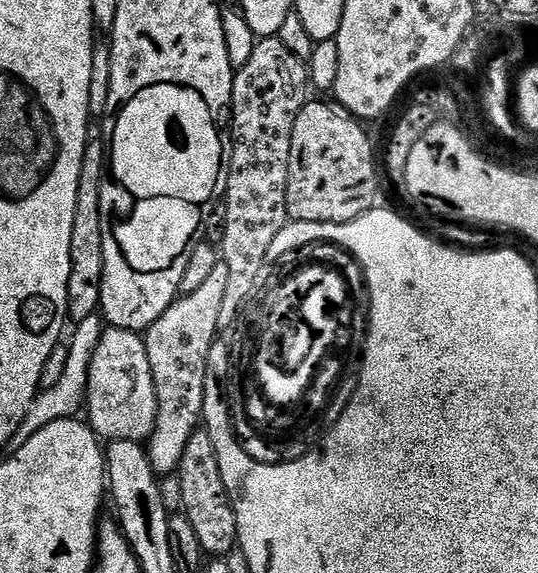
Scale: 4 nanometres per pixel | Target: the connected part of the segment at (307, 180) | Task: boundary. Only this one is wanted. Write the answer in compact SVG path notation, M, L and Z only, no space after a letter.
M309 100L298 119L294 119L294 139L290 139L288 215L294 221L313 221L318 227L353 221L377 204L372 141L352 112L338 103L331 104Z

